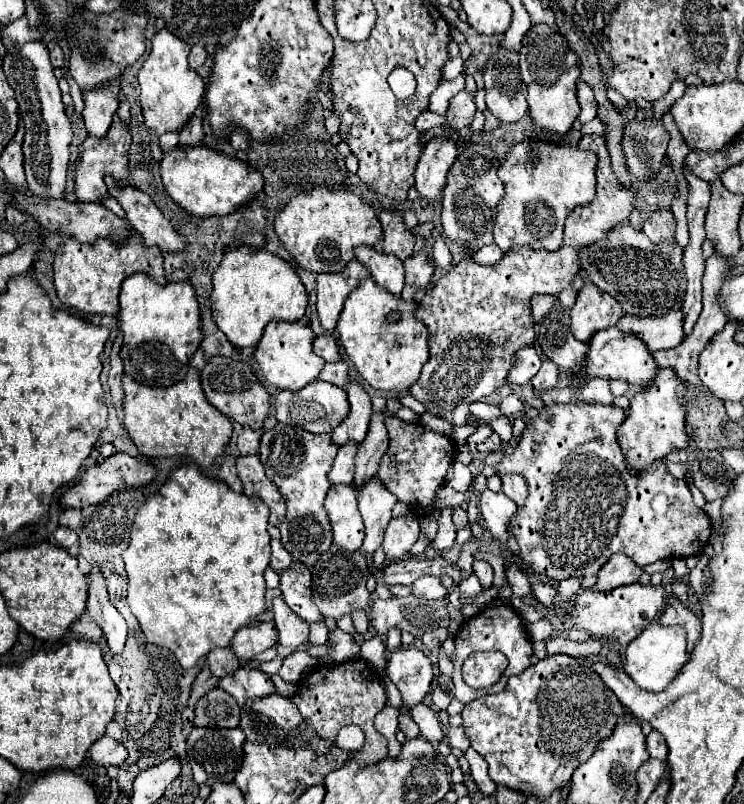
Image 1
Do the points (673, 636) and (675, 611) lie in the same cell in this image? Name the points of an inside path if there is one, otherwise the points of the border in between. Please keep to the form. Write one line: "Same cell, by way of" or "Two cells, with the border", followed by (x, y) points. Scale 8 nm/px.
Two cells, with the border (657, 621), (661, 623), (661, 625), (664, 625), (665, 627), (677, 626), (685, 630), (686, 650), (689, 655)

